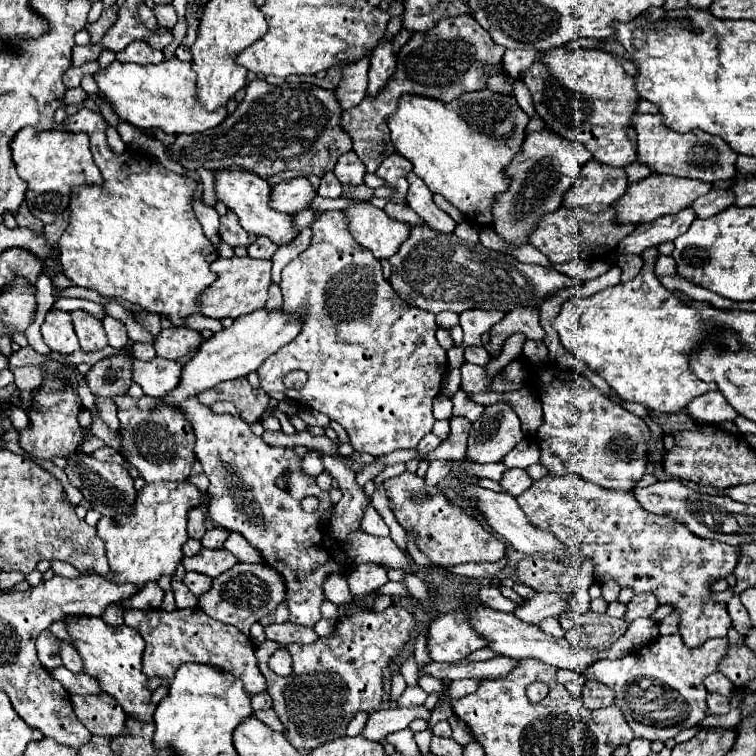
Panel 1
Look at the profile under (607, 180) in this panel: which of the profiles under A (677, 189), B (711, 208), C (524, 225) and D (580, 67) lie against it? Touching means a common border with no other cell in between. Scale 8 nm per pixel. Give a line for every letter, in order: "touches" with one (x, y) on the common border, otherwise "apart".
A: touches (621, 197)
B: apart
C: touches (574, 182)
D: touches (607, 164)

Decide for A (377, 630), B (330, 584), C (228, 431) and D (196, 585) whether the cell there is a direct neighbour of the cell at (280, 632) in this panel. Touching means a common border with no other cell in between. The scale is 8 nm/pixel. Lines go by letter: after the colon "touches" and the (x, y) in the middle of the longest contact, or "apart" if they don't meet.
A: touches (302, 643)
B: apart
C: touches (300, 625)
D: apart

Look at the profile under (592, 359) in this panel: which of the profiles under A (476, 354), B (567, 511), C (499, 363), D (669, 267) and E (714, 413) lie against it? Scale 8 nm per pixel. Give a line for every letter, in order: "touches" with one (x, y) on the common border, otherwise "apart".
A: apart
B: apart
C: apart
D: touches (652, 267)
E: touches (699, 394)

